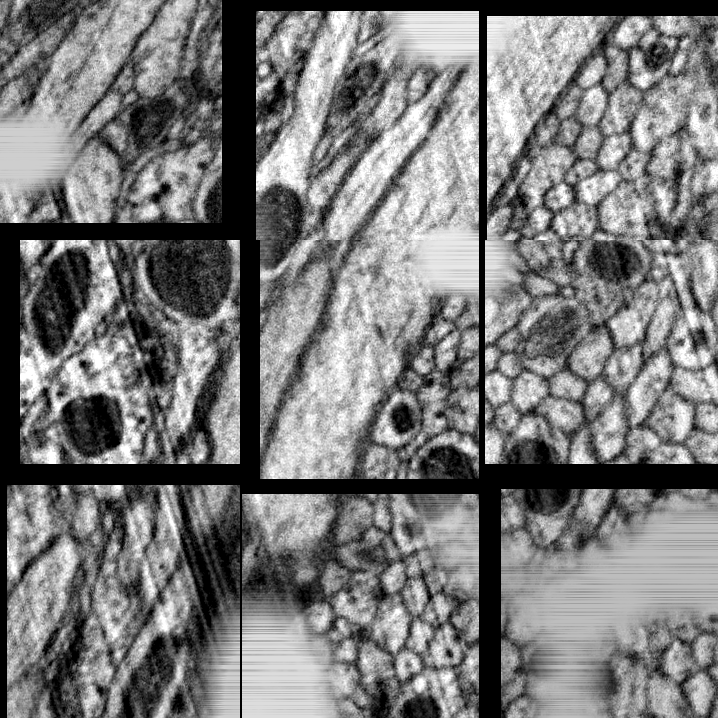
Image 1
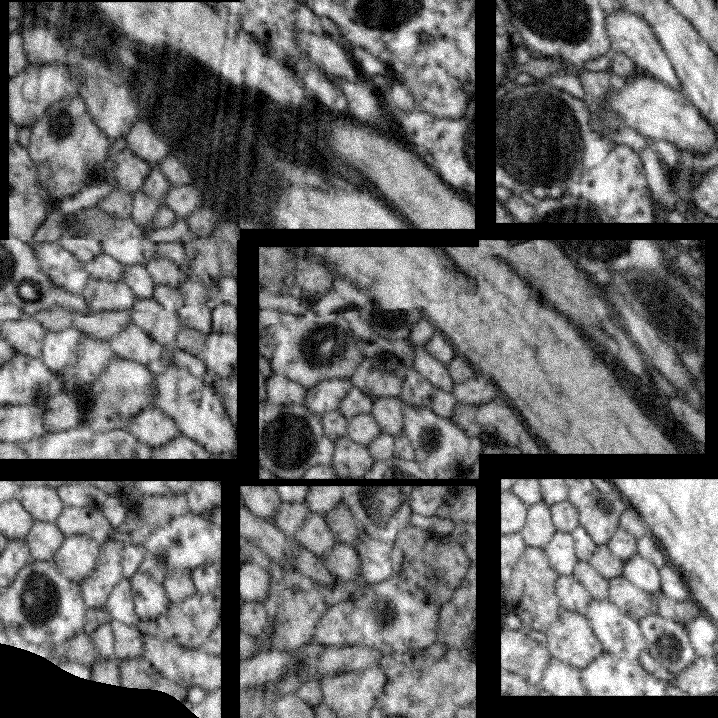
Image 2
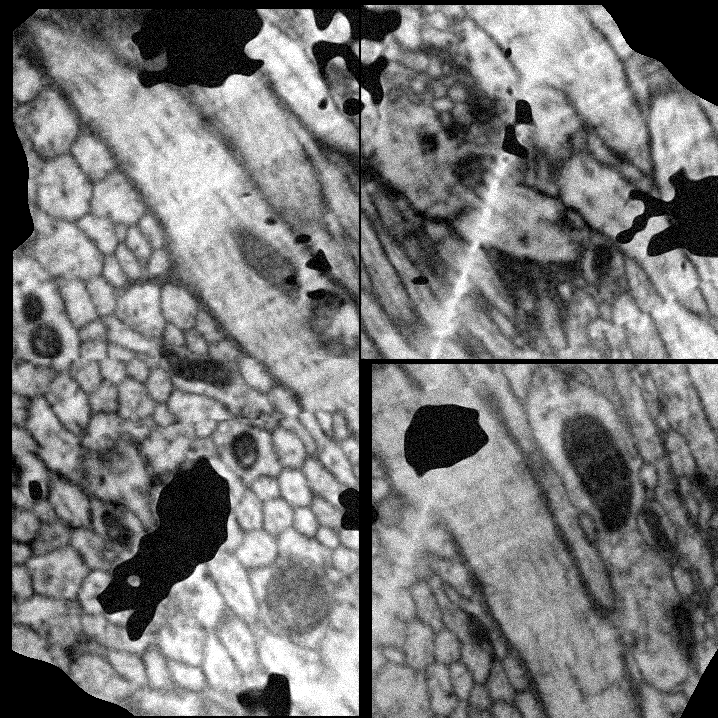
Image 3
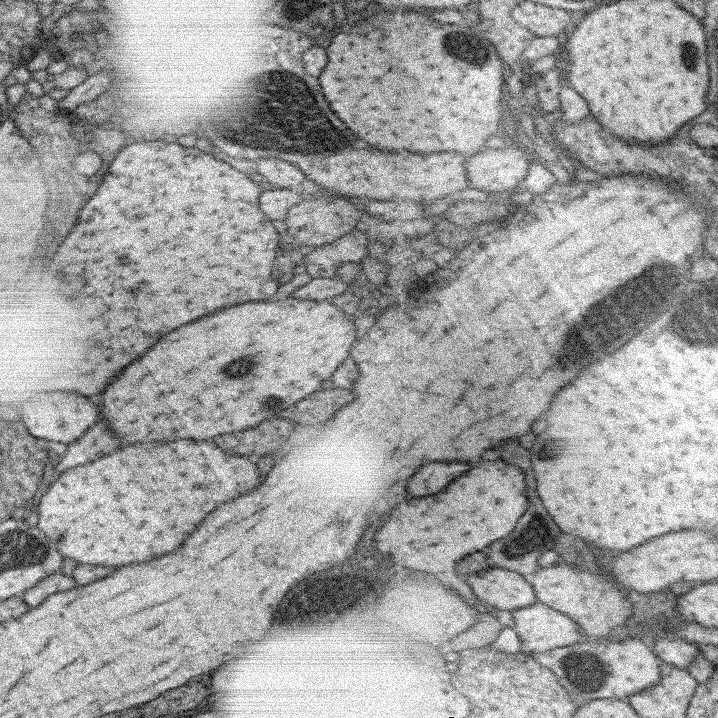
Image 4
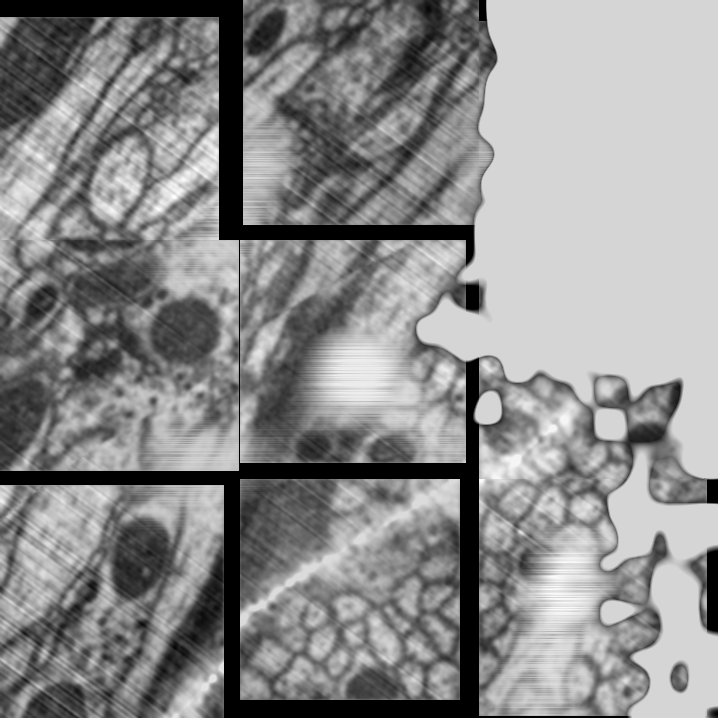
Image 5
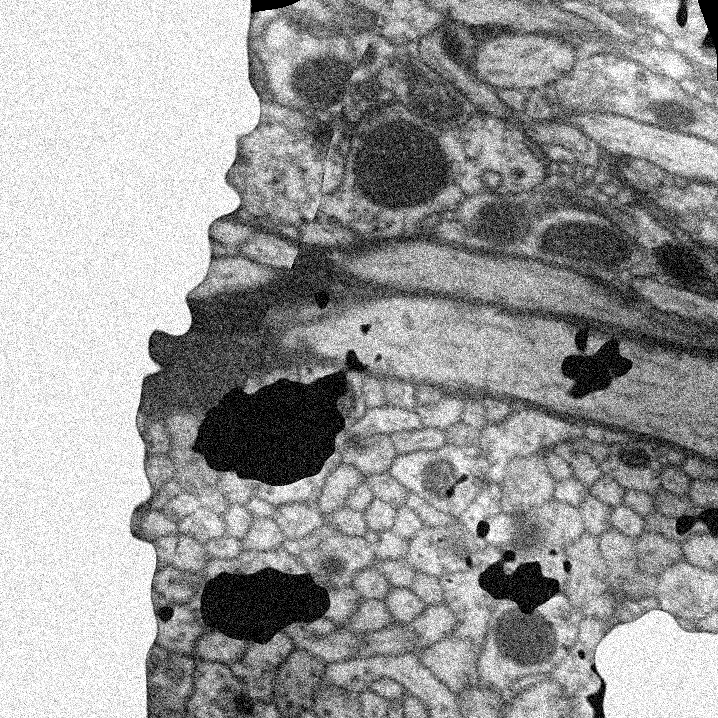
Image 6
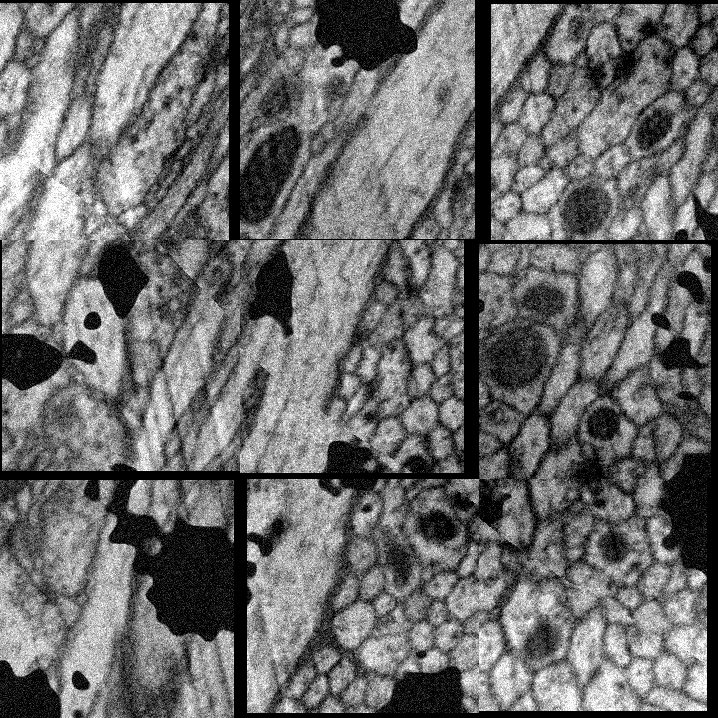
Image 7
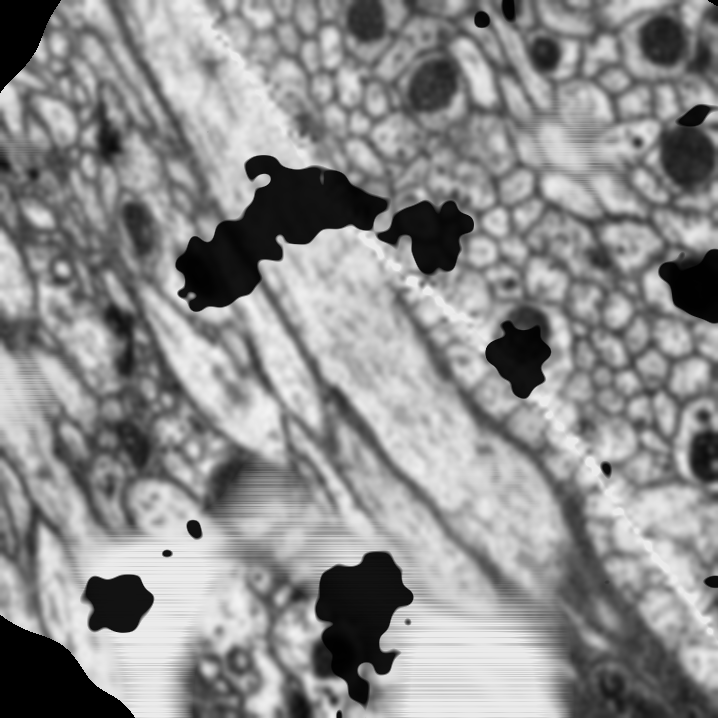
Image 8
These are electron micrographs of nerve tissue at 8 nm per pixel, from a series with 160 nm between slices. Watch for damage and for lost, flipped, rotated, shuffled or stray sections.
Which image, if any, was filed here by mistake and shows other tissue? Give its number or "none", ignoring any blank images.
4

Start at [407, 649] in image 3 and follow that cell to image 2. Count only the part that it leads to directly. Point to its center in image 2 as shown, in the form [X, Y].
[537, 530]

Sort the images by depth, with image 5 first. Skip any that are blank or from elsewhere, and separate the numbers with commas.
5, 6, 2, 1, 8, 7, 3

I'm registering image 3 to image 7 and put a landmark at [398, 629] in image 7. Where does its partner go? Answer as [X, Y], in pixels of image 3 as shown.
[143, 333]

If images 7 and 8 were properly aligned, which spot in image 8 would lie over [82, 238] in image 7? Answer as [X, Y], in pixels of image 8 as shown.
[112, 468]

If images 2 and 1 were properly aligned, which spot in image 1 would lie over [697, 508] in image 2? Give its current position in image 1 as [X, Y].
[508, 76]

